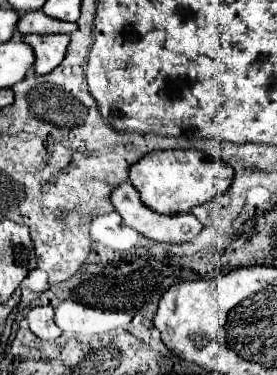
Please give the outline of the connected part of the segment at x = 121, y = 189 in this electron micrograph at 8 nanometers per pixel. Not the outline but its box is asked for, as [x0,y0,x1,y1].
[111,182,203,242]

